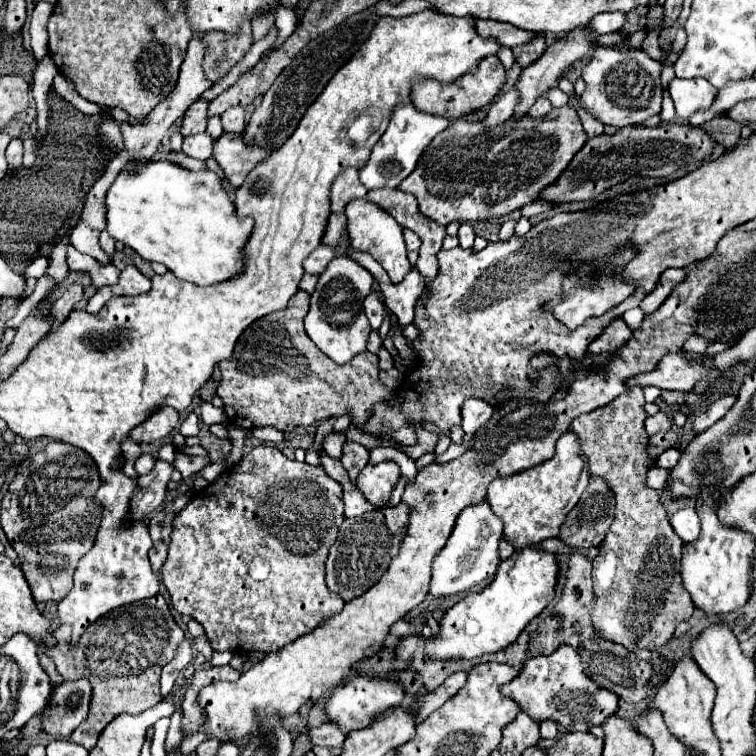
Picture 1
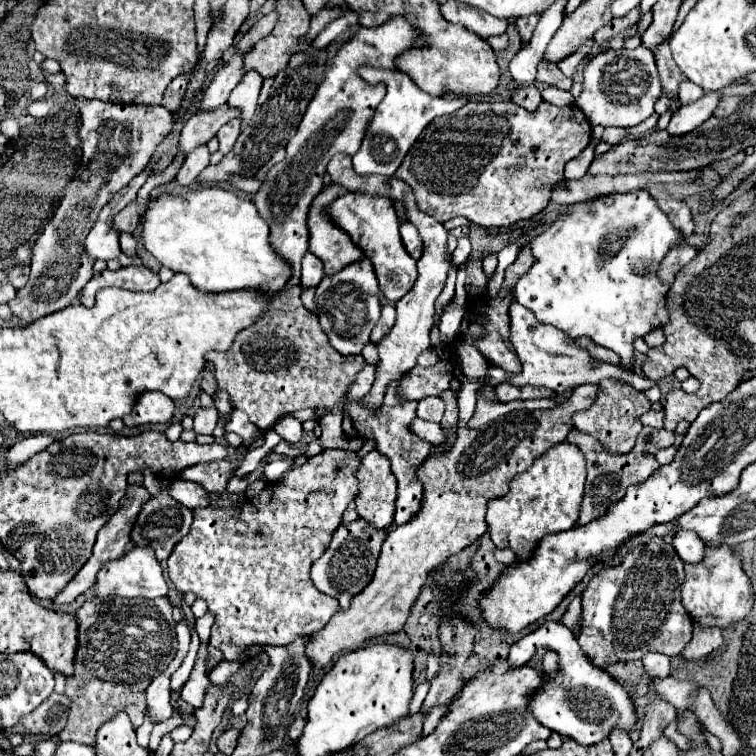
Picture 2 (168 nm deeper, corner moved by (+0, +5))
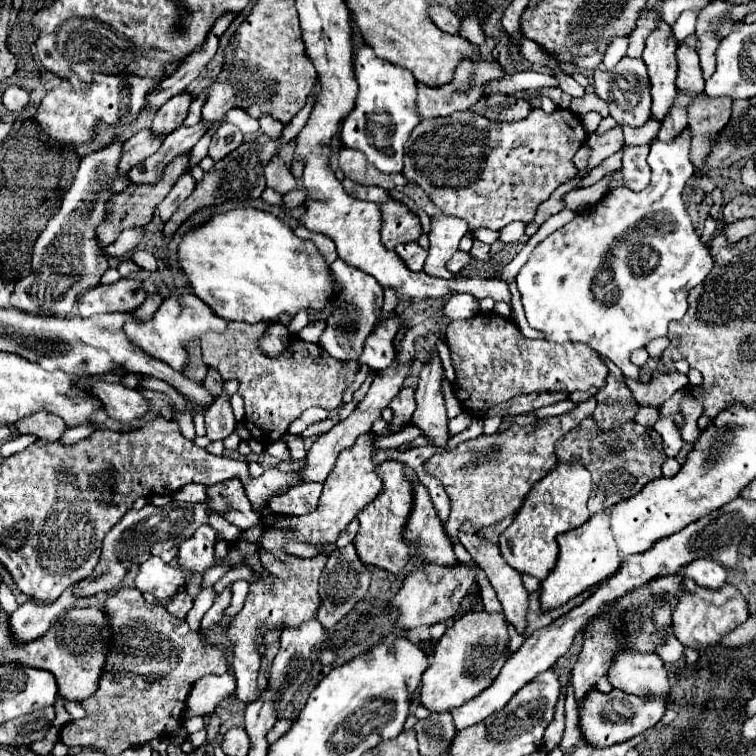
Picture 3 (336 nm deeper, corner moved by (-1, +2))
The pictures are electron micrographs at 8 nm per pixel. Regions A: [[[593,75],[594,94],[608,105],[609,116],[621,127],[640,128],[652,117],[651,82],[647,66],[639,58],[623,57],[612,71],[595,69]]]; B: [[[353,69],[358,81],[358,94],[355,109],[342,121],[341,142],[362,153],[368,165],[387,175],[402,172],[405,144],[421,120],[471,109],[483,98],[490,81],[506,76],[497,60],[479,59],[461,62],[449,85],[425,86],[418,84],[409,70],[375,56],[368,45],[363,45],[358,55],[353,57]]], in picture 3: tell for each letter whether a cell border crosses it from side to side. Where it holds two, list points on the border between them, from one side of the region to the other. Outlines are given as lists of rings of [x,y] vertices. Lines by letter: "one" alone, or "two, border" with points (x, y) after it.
A: one
B: two, border (417, 83), (416, 108), (422, 119)

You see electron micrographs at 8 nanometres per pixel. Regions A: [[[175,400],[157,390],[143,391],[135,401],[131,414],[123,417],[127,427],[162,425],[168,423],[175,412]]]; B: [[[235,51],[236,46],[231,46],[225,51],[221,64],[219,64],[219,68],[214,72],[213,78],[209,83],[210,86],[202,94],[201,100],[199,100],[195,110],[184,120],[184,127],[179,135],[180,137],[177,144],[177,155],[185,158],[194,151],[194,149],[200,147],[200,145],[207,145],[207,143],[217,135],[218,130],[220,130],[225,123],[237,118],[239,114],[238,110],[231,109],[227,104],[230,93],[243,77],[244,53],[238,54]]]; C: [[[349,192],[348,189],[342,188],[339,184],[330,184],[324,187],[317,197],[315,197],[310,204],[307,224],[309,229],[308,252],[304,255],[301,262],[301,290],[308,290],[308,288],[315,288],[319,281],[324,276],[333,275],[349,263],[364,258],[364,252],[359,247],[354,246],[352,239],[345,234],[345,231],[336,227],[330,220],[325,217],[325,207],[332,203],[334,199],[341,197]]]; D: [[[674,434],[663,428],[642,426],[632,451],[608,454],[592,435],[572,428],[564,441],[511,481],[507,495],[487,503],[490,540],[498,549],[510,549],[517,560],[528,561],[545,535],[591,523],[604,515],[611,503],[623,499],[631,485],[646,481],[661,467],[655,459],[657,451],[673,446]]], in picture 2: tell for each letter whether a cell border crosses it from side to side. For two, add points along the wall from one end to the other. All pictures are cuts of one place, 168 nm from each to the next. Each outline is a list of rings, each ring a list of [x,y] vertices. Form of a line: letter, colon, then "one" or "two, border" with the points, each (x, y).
A: one
B: two, border (226, 104), (224, 103), (213, 110), (195, 110)
C: two, border (308, 252), (311, 252), (321, 262), (324, 275)
D: two, border (564, 440), (571, 442), (583, 454), (586, 462), (584, 491), (575, 525)

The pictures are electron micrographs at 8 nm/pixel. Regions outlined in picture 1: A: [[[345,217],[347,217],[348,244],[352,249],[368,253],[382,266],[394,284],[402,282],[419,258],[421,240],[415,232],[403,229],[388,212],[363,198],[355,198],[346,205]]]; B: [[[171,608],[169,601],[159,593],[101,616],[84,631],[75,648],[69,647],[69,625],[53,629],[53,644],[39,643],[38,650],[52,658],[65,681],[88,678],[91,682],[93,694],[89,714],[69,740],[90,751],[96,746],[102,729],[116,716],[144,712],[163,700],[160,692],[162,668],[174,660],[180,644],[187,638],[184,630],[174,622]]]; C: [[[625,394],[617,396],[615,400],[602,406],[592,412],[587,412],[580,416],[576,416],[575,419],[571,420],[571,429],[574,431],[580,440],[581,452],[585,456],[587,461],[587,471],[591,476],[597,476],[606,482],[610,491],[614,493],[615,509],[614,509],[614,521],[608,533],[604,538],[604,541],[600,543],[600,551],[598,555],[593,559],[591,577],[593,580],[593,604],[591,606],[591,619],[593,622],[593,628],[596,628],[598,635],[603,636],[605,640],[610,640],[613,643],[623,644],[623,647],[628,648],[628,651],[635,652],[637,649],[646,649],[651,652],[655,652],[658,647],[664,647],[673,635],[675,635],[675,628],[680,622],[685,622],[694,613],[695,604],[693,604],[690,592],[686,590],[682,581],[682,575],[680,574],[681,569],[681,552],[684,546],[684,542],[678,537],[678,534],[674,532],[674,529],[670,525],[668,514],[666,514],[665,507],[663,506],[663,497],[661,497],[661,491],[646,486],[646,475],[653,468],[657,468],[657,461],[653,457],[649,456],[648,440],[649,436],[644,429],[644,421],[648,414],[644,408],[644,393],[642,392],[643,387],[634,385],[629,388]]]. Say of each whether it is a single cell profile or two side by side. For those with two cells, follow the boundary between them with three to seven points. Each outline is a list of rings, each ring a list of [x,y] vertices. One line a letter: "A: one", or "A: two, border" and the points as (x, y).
A: two, border (403, 229), (402, 235), (406, 247), (406, 255), (413, 264)
B: one
C: one

